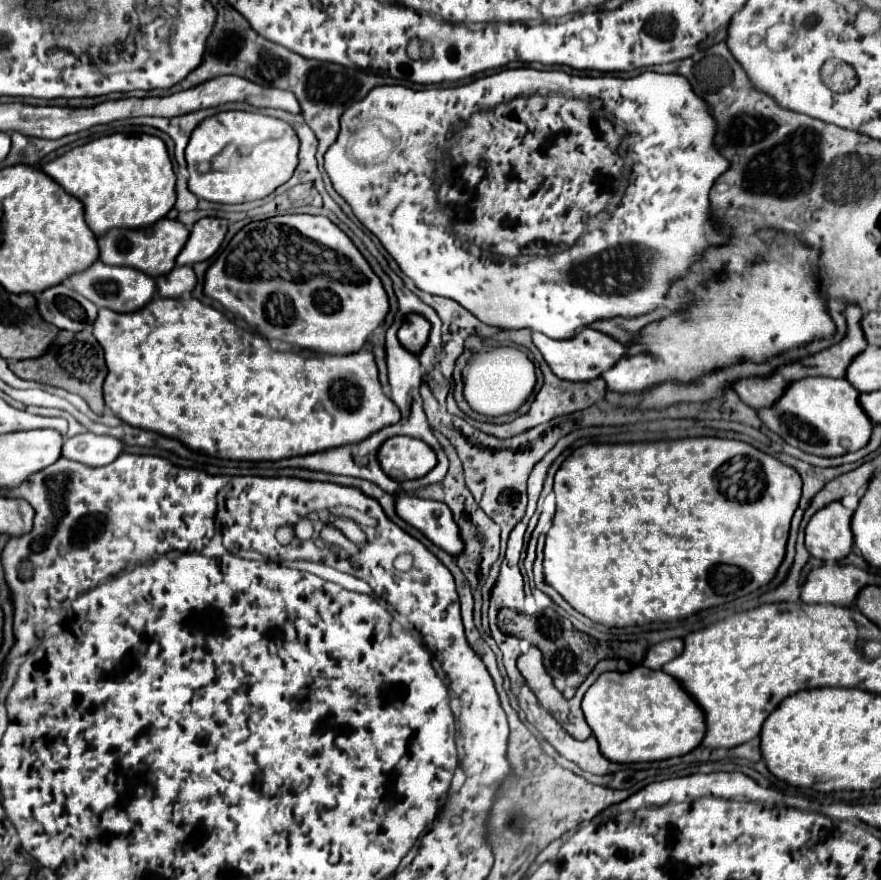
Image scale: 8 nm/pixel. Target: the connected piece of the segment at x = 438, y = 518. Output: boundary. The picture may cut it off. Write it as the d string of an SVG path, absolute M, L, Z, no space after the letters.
M399 491L395 495L395 511L403 521L419 529L427 539L445 549L449 555L455 557L463 551L457 525L453 523L453 515L445 503Z

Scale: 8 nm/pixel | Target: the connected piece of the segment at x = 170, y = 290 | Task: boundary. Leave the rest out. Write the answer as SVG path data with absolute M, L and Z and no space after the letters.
M175 267L171 273L157 279L159 297L181 297L195 289L197 277L191 267Z

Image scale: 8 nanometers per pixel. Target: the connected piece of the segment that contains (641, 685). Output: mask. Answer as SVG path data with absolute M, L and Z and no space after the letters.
M641 665L625 673L617 671L601 673L599 679L587 689L581 705L587 725L591 727L593 735L599 741L601 753L615 763L643 763L643 761L659 761L685 755L695 747L699 747L707 733L705 713L685 691L685 687L665 671L653 671Z

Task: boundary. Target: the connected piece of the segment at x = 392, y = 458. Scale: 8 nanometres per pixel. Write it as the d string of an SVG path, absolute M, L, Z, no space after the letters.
M391 437L379 449L381 469L397 483L425 477L435 465L435 451L413 437Z

